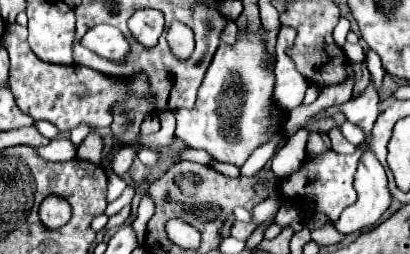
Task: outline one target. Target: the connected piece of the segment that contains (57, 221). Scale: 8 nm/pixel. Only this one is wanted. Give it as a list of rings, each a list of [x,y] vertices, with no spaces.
[[[48,197],[40,205],[40,219],[48,229],[58,229],[70,219],[70,205],[62,197]]]

